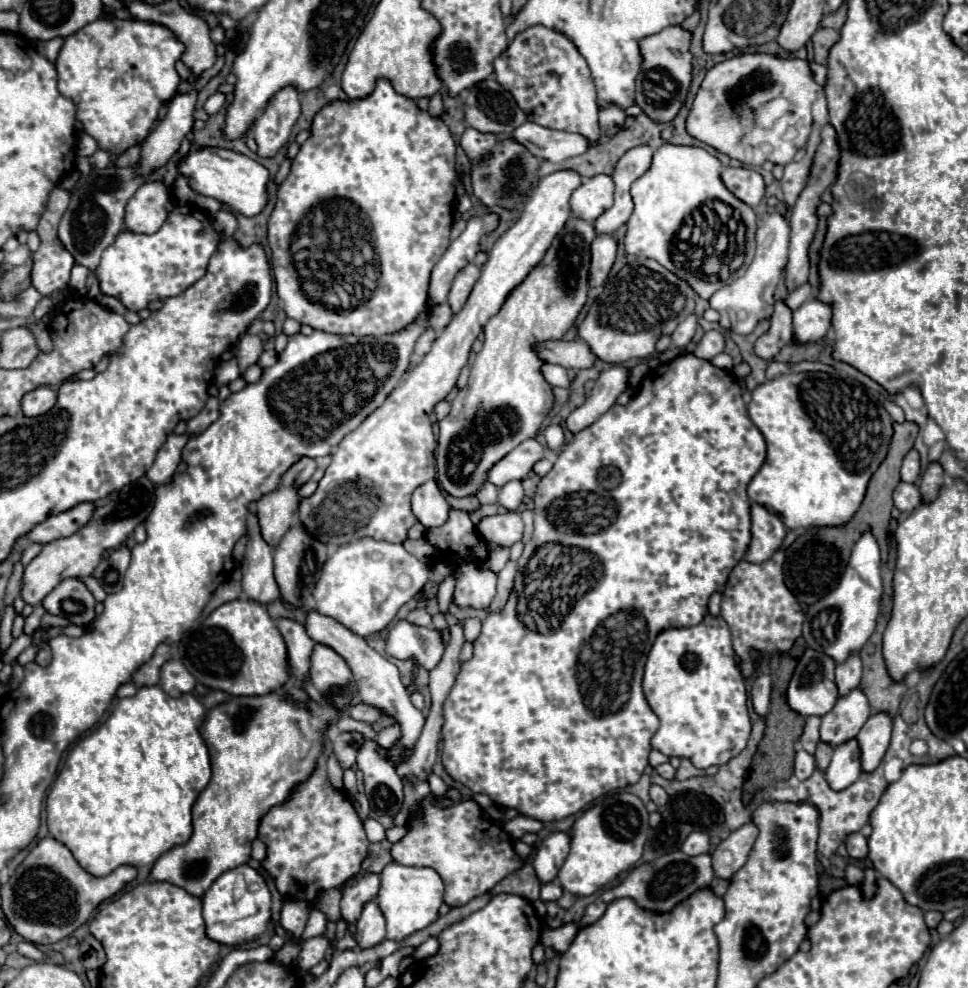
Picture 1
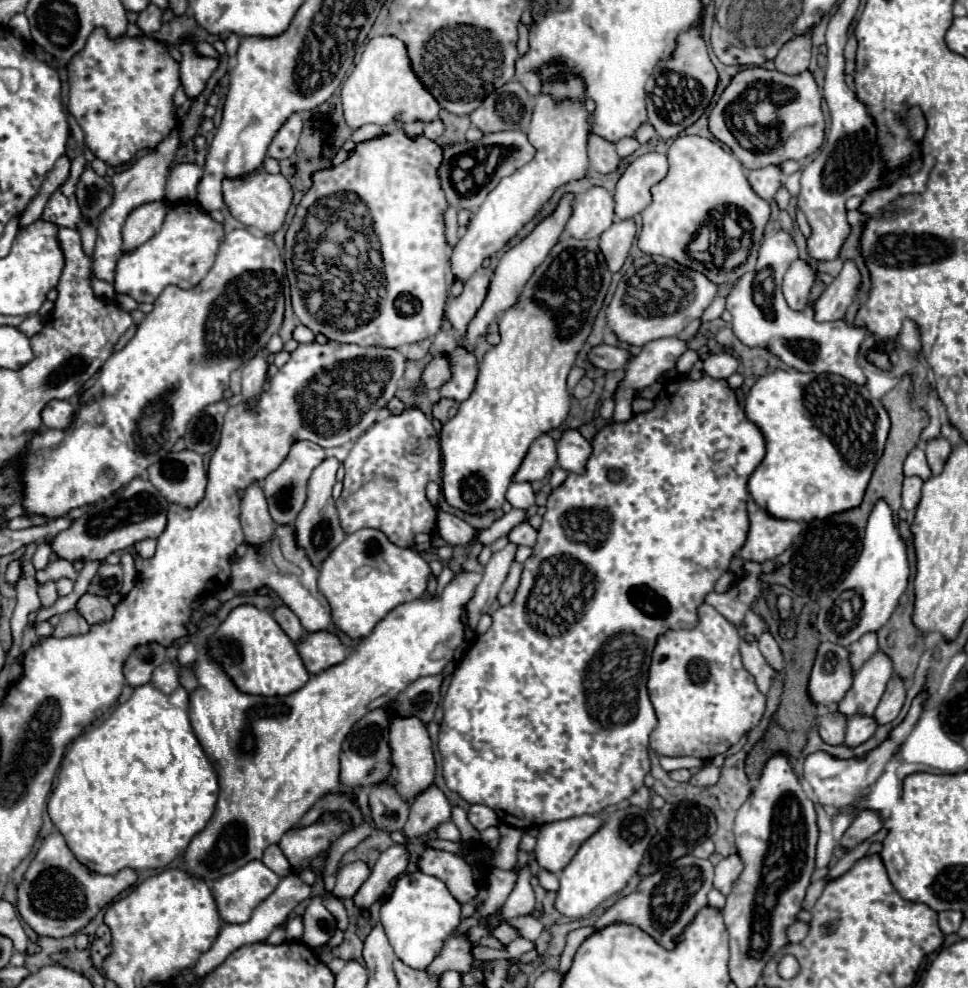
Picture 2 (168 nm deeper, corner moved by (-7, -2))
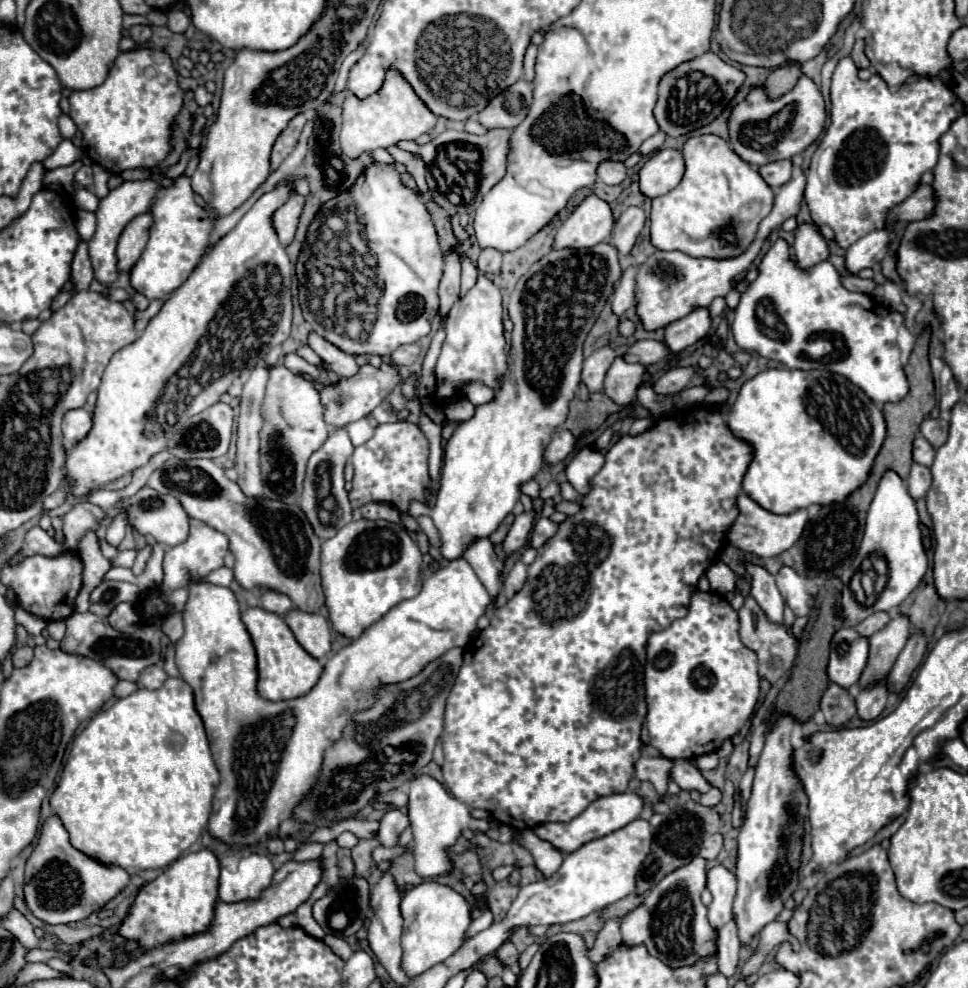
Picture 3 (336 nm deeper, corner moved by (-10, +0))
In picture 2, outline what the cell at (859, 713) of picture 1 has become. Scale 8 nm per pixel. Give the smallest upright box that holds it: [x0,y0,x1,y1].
[839,651,893,717]

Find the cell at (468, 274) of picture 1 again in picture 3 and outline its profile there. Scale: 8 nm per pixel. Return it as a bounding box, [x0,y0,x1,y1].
[434,275,506,403]

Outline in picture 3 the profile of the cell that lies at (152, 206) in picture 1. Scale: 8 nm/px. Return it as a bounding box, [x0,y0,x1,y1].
[118,213,154,271]

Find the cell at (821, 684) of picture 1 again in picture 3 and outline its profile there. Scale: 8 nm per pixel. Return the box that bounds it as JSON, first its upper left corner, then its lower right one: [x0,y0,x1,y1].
[828,629,868,689]

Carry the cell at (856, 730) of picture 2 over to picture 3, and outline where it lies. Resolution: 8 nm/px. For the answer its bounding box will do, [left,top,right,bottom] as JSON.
[856,683,888,721]

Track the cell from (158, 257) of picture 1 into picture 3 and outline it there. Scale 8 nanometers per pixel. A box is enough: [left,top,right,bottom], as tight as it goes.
[130,175,214,301]

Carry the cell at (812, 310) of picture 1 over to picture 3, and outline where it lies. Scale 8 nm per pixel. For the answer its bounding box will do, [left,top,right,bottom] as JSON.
[846,231,892,275]

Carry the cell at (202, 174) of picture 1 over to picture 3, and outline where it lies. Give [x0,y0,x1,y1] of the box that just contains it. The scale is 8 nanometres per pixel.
[272,191,304,247]

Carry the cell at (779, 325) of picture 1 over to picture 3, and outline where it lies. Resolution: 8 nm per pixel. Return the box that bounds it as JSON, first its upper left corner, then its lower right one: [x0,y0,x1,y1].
[792,225,828,271]

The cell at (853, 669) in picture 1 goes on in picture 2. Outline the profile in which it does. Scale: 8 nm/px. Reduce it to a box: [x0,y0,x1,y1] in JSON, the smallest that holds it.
[849,633,879,671]

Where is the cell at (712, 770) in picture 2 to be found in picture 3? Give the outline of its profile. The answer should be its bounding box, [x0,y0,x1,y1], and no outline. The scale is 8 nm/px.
[692,785,722,807]

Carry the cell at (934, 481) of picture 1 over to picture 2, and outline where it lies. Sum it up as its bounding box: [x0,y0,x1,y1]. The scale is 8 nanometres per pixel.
[925,437,951,475]

